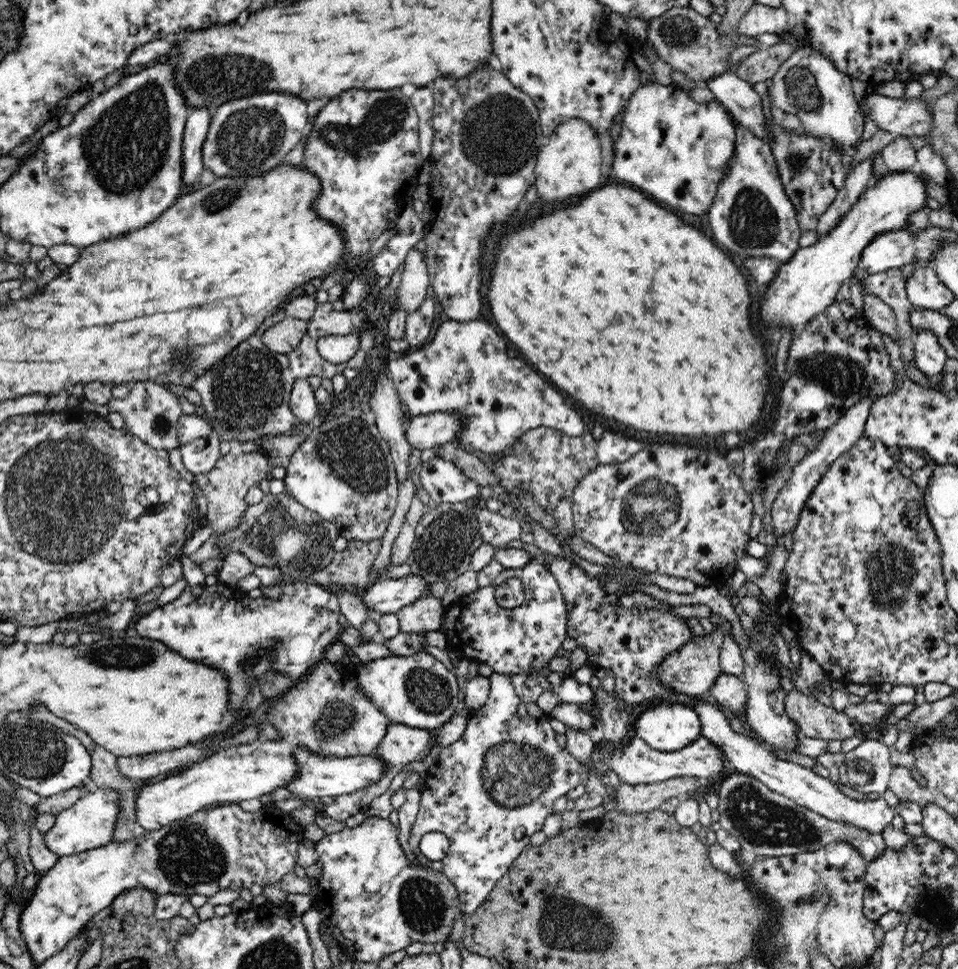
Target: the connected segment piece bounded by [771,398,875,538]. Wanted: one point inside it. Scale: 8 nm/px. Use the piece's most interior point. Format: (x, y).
(841, 436)

